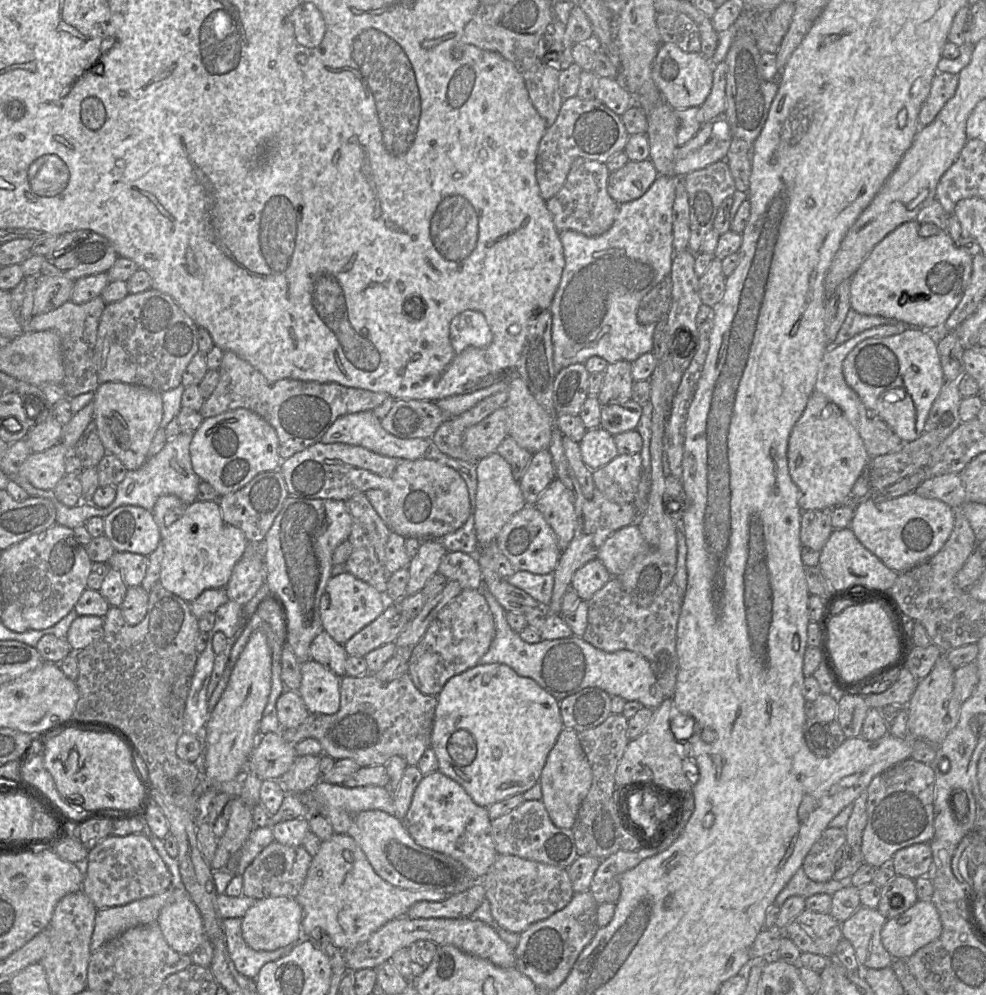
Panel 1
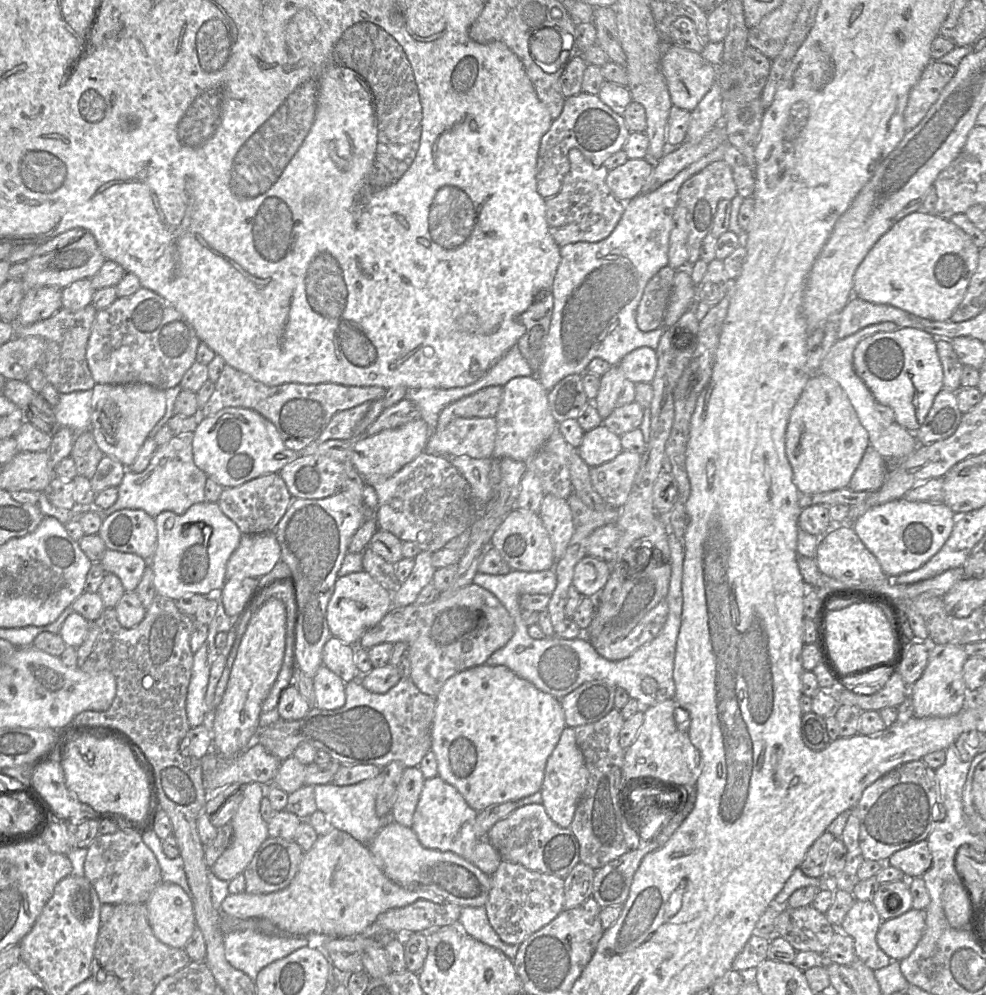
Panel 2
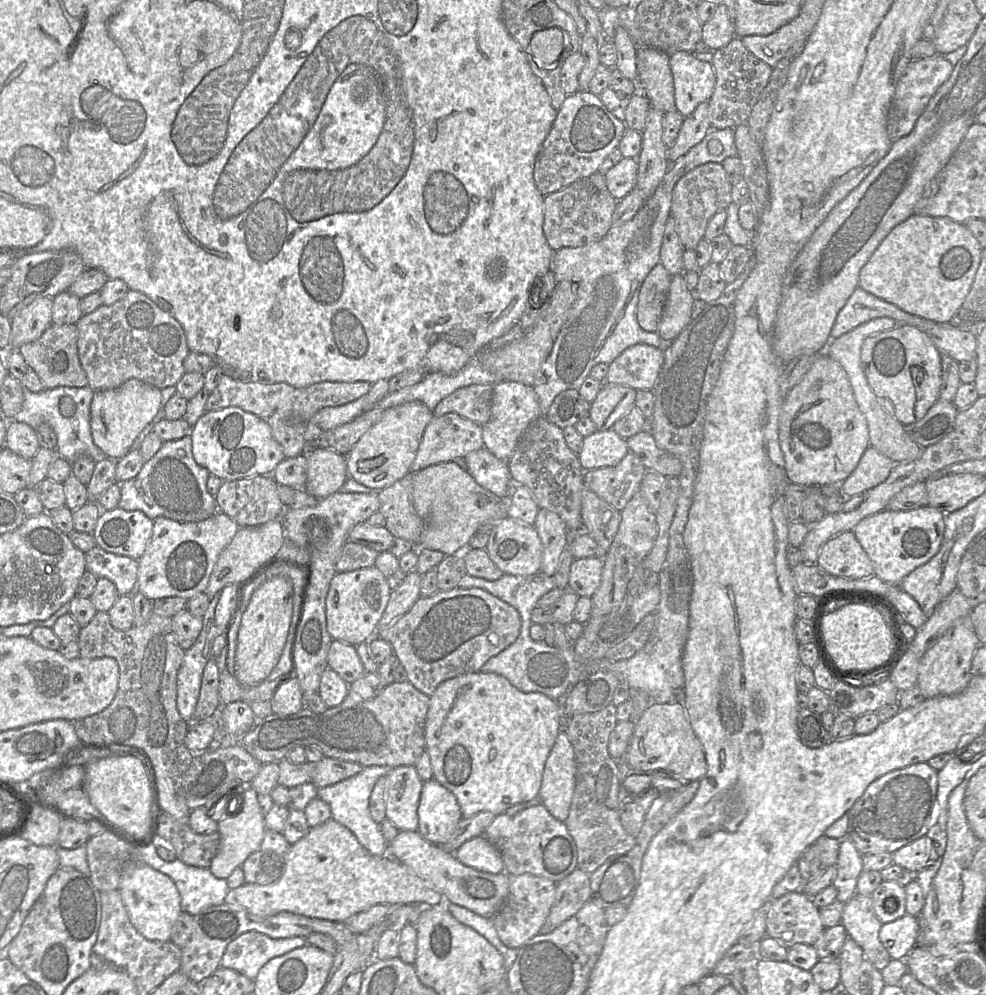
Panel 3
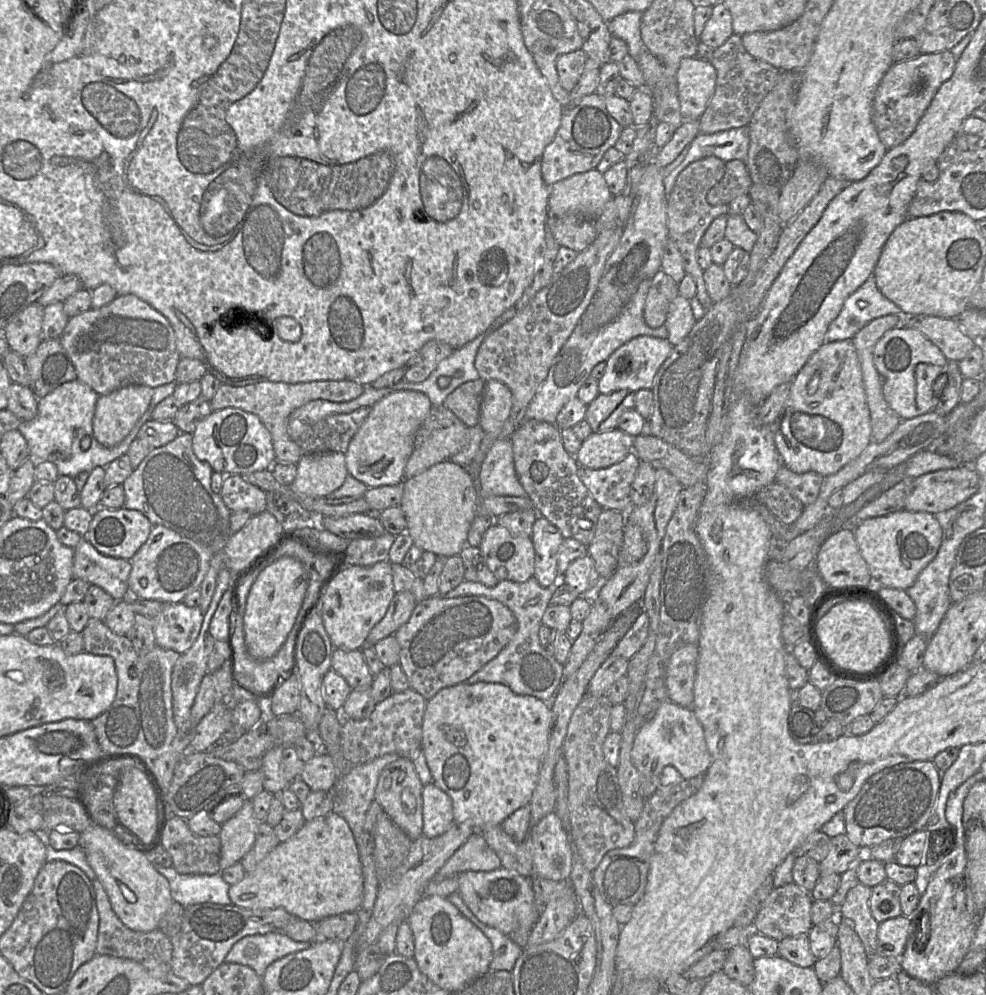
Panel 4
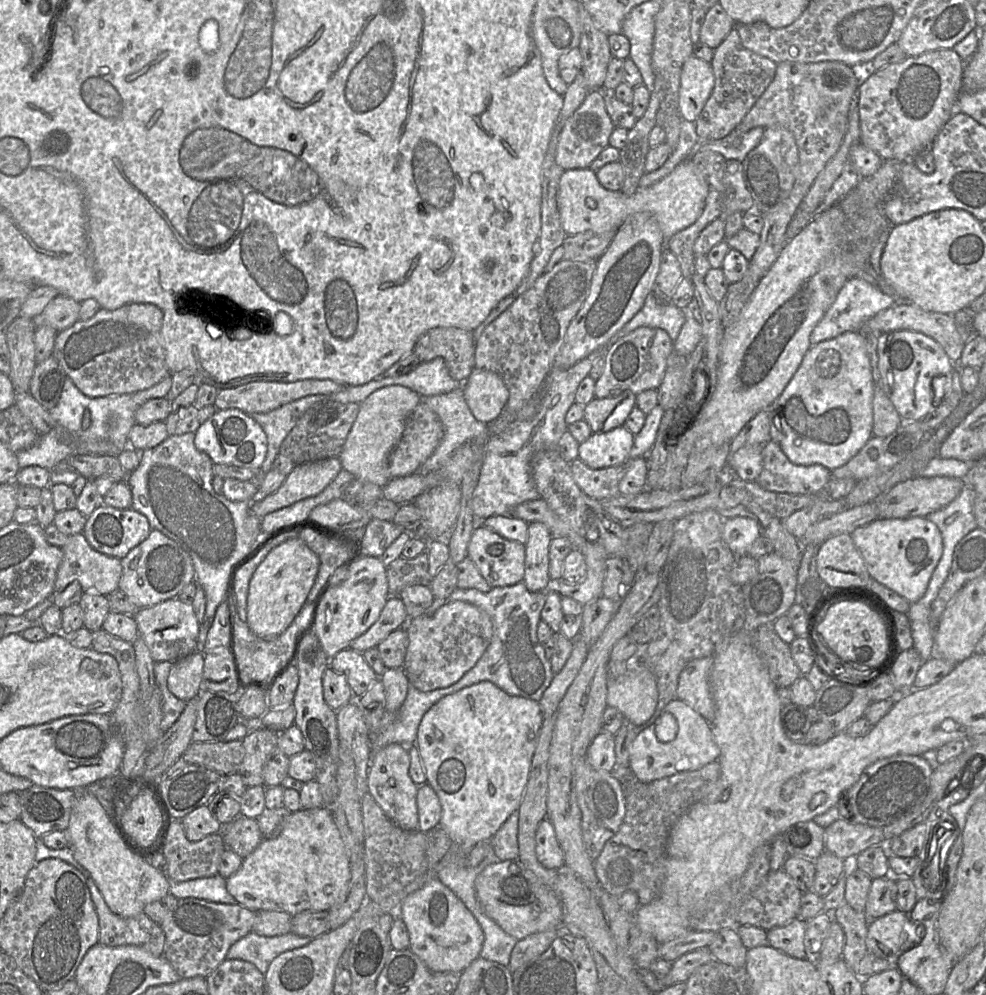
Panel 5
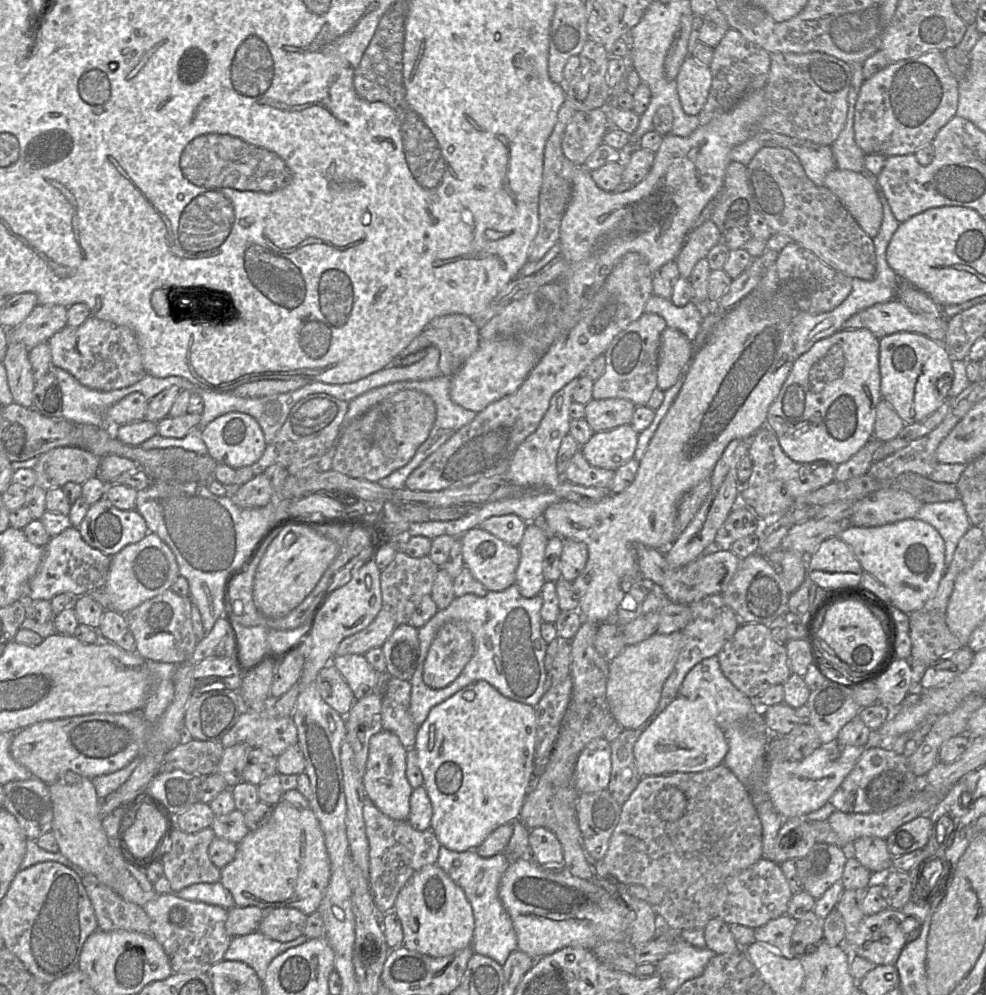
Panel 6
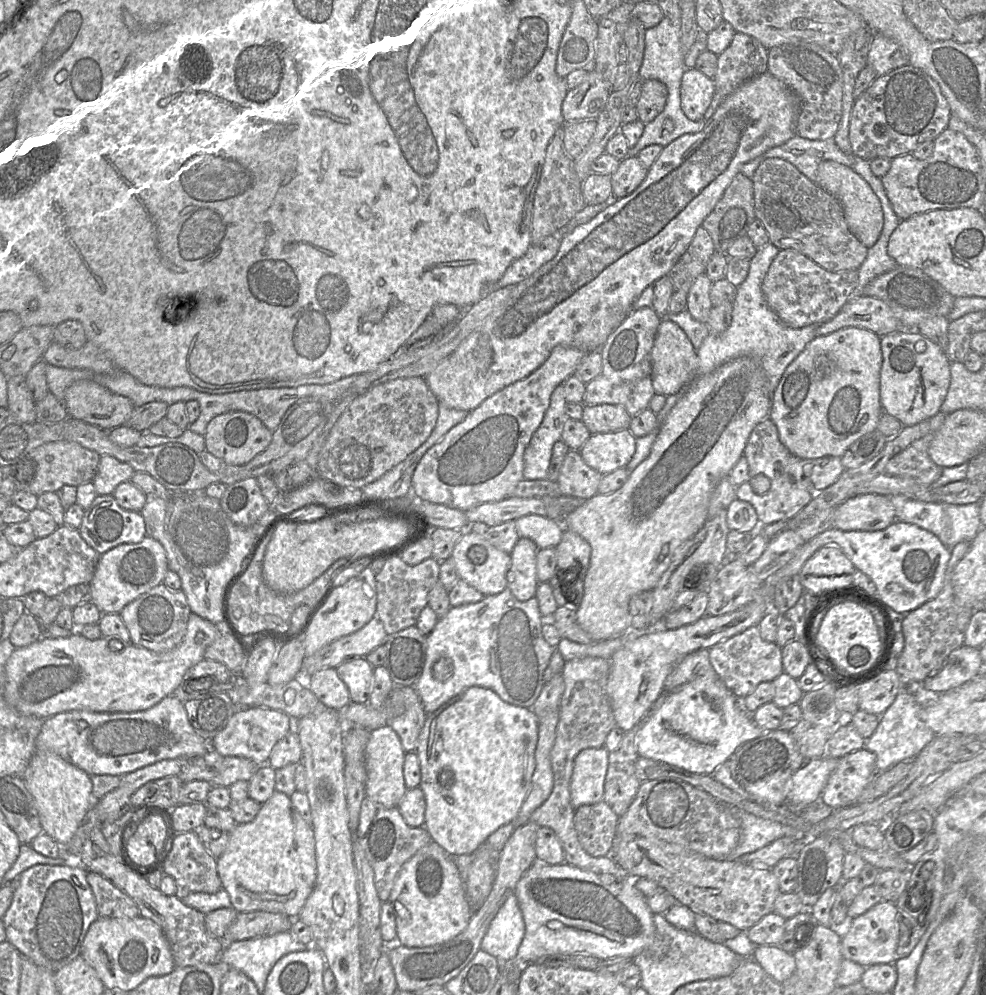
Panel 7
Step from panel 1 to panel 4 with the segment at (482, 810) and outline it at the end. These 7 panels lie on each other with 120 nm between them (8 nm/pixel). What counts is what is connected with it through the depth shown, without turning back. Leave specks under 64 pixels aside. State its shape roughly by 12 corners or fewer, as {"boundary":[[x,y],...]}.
{"boundary":[[433,782],[422,791],[422,836],[454,823],[452,799]]}

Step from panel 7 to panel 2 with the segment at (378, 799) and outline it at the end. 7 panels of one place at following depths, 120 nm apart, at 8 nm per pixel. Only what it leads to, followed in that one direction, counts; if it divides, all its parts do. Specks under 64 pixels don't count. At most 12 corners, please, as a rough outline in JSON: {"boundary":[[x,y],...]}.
{"boundary":[[405,768],[391,810],[393,821],[413,824],[425,778]]}

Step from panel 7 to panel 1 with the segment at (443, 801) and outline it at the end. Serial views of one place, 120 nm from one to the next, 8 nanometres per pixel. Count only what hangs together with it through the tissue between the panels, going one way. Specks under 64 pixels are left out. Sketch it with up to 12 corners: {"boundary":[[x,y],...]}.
{"boundary":[[505,664],[437,696],[438,771],[488,808],[539,782],[560,701]]}

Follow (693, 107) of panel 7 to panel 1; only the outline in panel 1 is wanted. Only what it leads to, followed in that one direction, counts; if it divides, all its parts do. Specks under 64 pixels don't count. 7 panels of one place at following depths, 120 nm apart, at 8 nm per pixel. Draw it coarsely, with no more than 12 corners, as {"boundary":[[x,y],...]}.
{"boundary":[[662,43],[652,78],[673,109],[700,107],[713,64]]}

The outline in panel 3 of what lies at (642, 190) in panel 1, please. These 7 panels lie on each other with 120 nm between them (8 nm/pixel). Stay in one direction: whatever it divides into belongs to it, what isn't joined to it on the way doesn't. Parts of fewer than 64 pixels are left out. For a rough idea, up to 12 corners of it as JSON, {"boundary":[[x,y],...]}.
{"boundary":[[623,157],[604,176],[611,196],[636,188],[638,160]]}

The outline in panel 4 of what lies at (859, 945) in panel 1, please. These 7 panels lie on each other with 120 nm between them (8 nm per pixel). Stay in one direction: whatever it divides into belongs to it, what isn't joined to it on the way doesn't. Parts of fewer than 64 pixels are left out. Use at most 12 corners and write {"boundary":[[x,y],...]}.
{"boundary":[[857,883],[837,916],[850,922],[869,956],[877,954],[879,923],[869,907],[871,887]]}

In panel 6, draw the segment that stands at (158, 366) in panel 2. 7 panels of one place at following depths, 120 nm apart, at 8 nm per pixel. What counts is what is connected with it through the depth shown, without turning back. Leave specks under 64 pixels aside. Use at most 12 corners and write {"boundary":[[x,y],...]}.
{"boundary":[[90,316],[48,344],[52,366],[99,391],[145,375],[134,332]]}

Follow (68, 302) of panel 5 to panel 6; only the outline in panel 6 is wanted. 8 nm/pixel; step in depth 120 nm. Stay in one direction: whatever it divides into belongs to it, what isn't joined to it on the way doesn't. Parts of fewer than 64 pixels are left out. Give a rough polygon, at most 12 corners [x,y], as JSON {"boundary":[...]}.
{"boundary":[[37,305],[8,332],[30,351],[67,326],[68,308]]}

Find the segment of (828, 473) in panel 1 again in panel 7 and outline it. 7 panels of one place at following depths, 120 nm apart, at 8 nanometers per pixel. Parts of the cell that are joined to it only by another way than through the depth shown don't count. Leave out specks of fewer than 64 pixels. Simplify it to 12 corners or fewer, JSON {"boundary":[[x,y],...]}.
{"boundary":[[815,337],[769,419],[802,459],[842,457],[877,429],[881,337]]}

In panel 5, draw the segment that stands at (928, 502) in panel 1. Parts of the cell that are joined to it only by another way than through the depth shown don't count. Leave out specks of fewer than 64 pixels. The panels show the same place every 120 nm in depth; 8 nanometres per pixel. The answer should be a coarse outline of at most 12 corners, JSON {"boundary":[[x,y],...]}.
{"boundary":[[927,517],[876,518],[851,537],[872,579],[910,604],[942,552]]}

